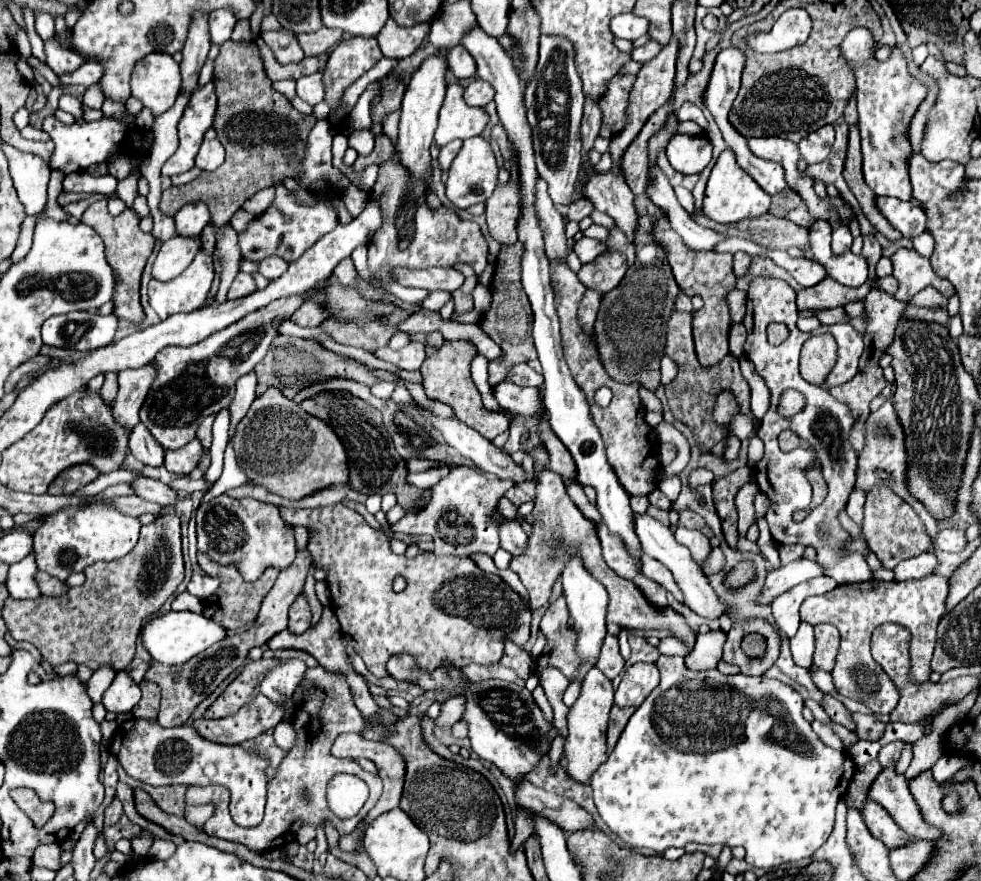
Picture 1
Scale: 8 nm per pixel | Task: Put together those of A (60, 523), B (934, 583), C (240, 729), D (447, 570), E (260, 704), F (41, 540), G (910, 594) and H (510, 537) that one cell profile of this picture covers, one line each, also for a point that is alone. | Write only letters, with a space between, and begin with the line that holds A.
A F
B G
C E
D
H

